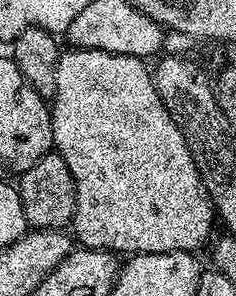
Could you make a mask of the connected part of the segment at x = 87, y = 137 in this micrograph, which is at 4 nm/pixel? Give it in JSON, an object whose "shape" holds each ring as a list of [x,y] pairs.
{"shape":[[[66,48],[59,53],[56,64],[56,92],[50,106],[50,123],[54,137],[53,149],[68,164],[68,172],[72,172],[74,181],[74,220],[72,234],[78,238],[83,247],[88,250],[108,250],[118,256],[133,256],[136,254],[171,254],[177,250],[198,252],[202,245],[211,241],[215,233],[216,211],[212,200],[207,198],[202,178],[198,175],[196,164],[192,160],[192,152],[180,132],[180,128],[172,120],[168,108],[160,100],[154,87],[154,75],[151,67],[143,59],[132,56],[120,56],[103,50],[80,50]]]}

